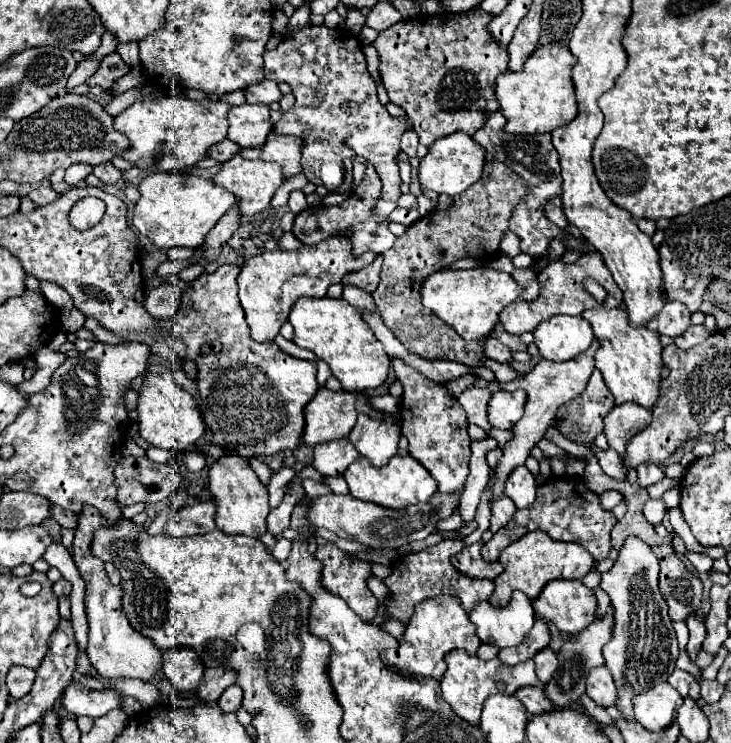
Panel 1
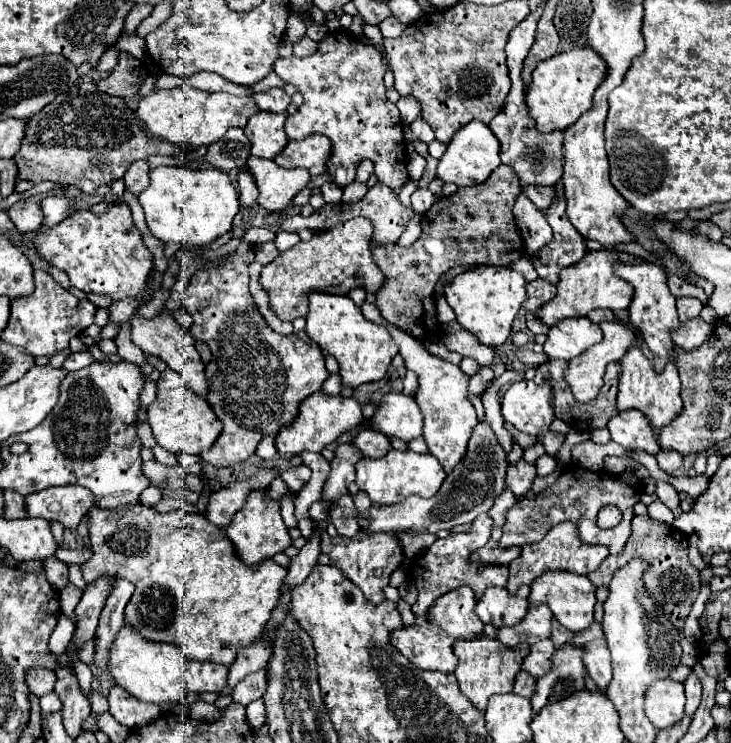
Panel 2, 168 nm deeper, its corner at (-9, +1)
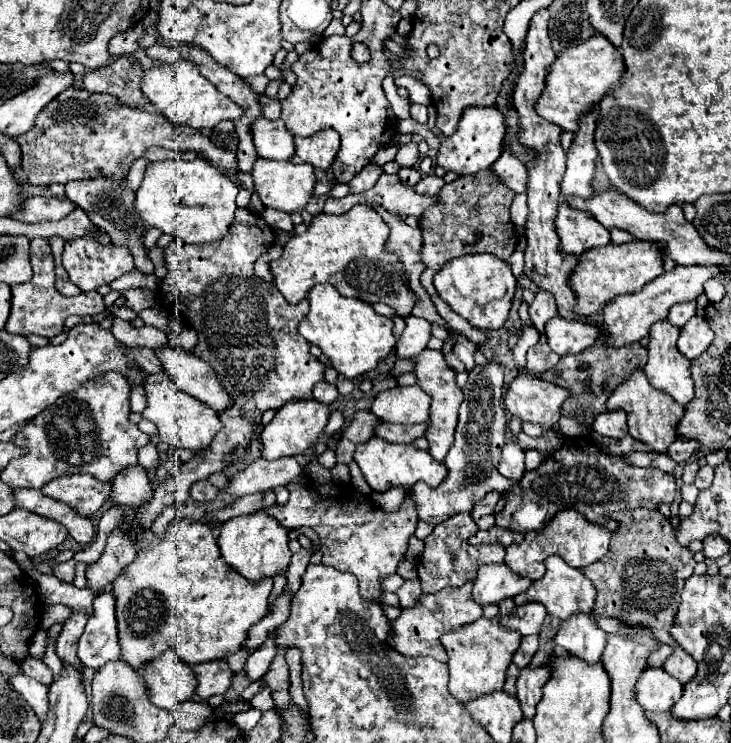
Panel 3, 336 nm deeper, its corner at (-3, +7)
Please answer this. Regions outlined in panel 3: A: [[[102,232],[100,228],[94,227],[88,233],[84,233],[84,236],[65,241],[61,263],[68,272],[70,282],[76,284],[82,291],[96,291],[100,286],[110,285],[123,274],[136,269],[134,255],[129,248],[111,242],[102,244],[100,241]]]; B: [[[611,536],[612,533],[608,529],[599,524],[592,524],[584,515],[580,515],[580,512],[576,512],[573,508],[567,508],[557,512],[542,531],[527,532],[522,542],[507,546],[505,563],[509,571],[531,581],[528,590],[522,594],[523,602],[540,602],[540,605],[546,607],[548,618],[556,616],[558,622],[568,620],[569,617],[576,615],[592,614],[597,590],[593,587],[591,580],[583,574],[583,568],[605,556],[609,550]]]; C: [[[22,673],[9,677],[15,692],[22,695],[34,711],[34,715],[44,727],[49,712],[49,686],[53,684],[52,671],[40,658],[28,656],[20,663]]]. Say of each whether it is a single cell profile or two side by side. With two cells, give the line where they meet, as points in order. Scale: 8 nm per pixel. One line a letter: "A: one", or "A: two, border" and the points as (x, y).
A: one
B: two, border (582, 569), (570, 565), (559, 555), (553, 554), (543, 563), (544, 573), (531, 581)
C: two, border (22, 673), (44, 683), (48, 687)

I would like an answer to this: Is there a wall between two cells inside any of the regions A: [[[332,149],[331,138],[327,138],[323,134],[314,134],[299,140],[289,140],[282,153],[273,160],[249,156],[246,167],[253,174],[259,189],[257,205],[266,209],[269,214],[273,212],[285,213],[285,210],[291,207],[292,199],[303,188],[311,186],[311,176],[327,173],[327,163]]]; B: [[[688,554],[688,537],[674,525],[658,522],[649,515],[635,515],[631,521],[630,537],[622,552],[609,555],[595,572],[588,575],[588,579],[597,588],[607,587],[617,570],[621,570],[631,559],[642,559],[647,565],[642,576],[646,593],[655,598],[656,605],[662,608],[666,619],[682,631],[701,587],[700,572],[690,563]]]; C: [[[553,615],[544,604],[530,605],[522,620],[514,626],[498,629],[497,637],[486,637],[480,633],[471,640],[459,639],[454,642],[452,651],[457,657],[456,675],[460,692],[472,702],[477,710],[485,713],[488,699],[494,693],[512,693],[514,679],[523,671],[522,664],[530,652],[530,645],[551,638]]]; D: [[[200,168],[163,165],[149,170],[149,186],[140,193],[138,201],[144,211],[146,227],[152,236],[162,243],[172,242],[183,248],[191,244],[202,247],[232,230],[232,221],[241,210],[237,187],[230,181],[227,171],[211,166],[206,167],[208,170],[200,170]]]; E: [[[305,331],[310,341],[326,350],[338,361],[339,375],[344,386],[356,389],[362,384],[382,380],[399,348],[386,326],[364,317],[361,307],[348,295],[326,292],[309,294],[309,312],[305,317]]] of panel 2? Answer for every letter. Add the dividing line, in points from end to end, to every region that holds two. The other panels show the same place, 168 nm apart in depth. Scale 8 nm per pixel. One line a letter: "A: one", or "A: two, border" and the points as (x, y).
A: two, border (273, 161), (286, 168), (302, 167), (311, 175)
B: one
C: two, border (497, 637), (503, 645), (510, 647), (520, 642), (525, 642), (529, 645)
D: one
E: one

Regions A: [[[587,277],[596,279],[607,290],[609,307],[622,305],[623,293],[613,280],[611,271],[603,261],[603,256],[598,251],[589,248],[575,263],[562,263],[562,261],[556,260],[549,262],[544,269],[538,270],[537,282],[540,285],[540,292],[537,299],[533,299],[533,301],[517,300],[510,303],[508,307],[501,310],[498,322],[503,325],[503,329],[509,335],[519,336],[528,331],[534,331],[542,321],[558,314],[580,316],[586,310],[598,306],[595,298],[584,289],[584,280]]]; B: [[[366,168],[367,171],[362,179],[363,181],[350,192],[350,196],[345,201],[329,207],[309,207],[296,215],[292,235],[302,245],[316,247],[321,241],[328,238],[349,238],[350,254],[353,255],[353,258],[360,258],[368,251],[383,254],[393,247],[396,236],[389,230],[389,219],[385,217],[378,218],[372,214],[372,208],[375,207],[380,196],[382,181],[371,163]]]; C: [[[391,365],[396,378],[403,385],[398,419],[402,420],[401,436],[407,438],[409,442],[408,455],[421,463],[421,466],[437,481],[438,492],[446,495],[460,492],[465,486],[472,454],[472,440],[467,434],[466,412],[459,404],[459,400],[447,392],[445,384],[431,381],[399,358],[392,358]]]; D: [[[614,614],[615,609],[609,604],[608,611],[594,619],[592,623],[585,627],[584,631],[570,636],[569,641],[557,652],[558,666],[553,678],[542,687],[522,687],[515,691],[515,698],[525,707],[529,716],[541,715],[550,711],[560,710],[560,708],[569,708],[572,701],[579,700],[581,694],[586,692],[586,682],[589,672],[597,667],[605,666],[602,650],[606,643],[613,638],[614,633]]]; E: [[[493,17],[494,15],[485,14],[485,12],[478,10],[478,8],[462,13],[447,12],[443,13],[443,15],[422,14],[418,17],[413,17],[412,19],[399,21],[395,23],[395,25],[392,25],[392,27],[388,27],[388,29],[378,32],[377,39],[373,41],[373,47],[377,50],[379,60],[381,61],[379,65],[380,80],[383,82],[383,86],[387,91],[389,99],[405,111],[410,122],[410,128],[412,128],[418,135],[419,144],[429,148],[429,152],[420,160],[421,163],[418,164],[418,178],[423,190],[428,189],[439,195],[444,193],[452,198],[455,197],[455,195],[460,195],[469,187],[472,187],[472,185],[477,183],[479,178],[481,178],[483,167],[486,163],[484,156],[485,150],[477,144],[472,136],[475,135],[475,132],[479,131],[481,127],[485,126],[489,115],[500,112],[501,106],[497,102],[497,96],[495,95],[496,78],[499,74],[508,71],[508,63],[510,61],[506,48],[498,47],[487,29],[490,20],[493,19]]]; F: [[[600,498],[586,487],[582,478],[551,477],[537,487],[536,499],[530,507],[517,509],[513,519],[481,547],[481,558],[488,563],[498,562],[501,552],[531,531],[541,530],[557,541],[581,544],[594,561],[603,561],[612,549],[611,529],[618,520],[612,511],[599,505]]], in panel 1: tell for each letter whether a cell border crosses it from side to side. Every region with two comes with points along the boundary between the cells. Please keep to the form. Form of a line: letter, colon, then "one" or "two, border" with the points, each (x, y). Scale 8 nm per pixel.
A: one
B: one
C: one
D: two, border (544, 688), (544, 693), (560, 707)
E: two, border (471, 136), (460, 131), (438, 138), (429, 147)
F: one

